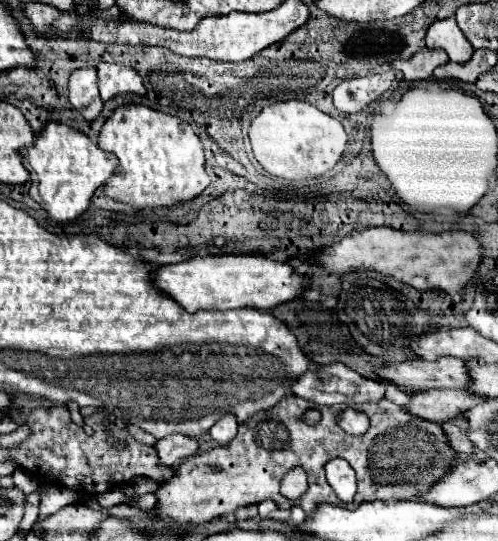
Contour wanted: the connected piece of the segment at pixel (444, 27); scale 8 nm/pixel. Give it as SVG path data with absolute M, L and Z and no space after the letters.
M455 17L435 21L427 31L427 47L429 49L443 49L451 61L465 63L473 55L471 43L461 33L459 25L455 23Z

